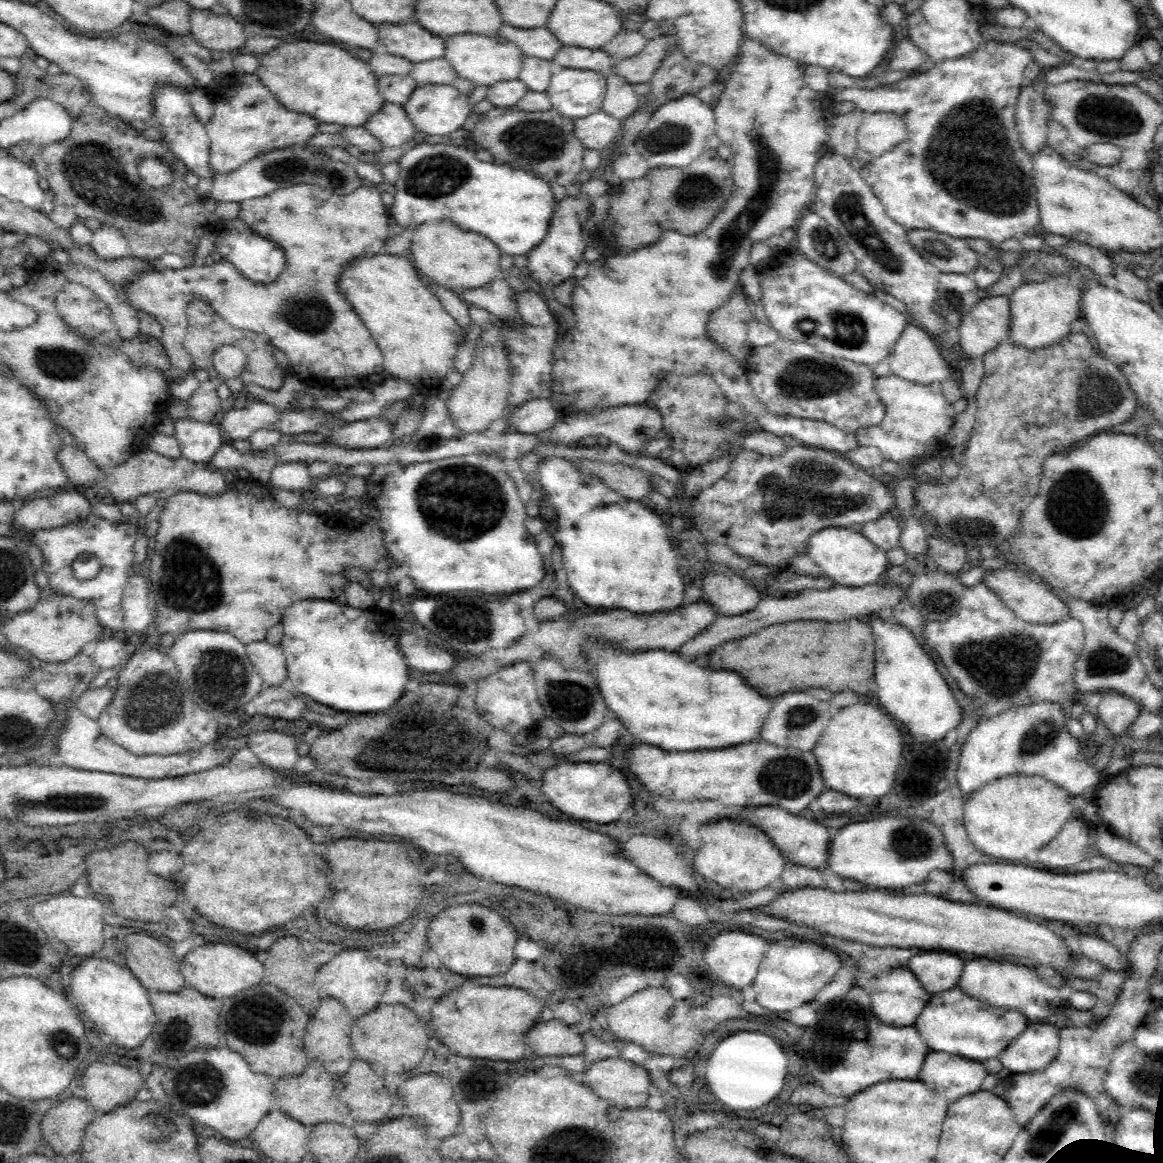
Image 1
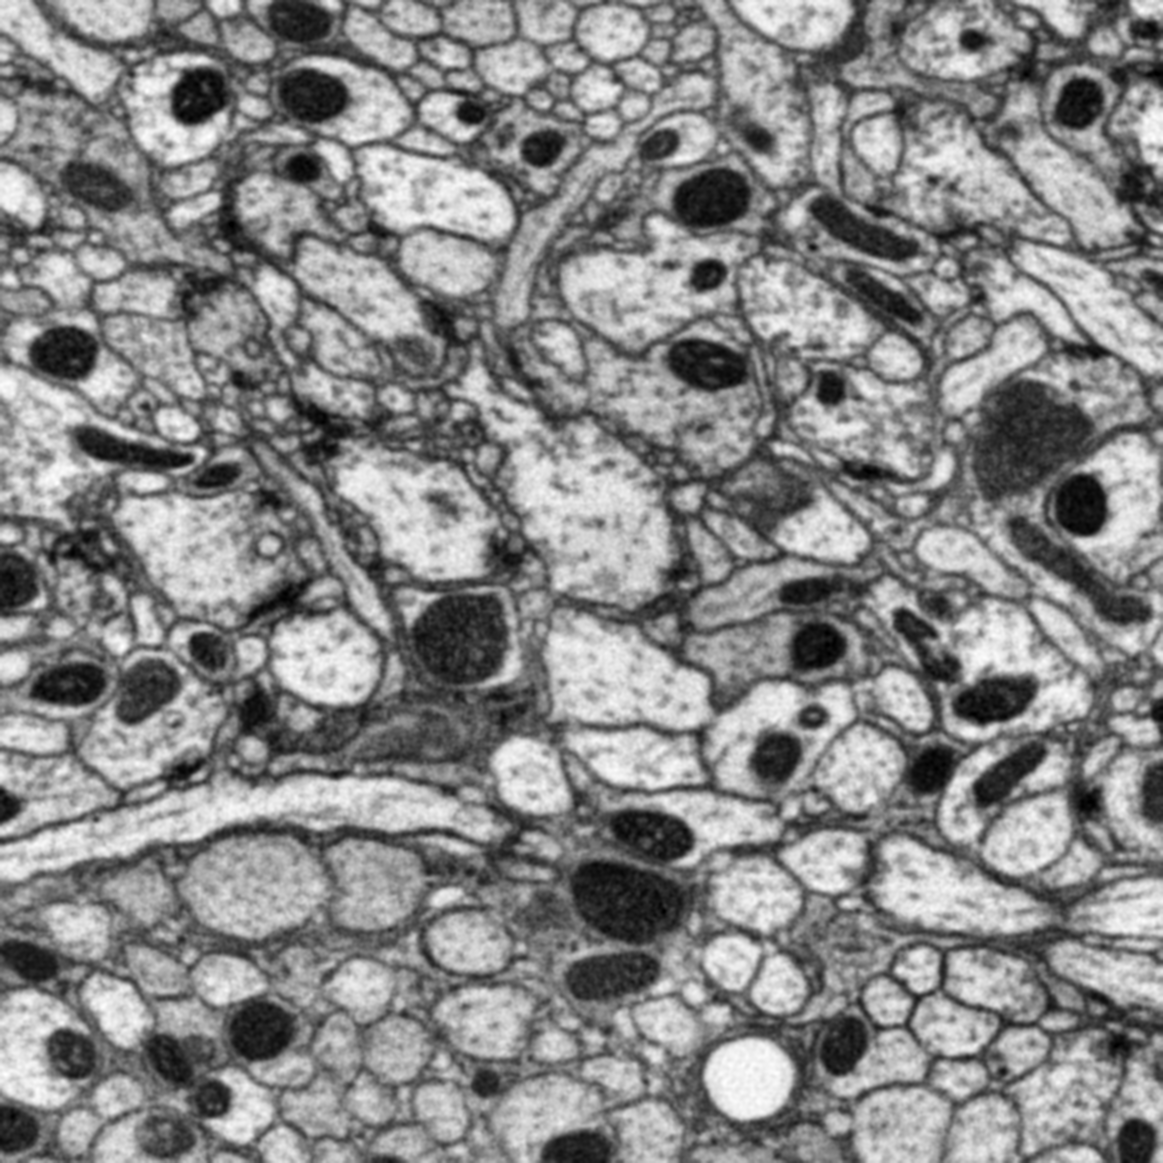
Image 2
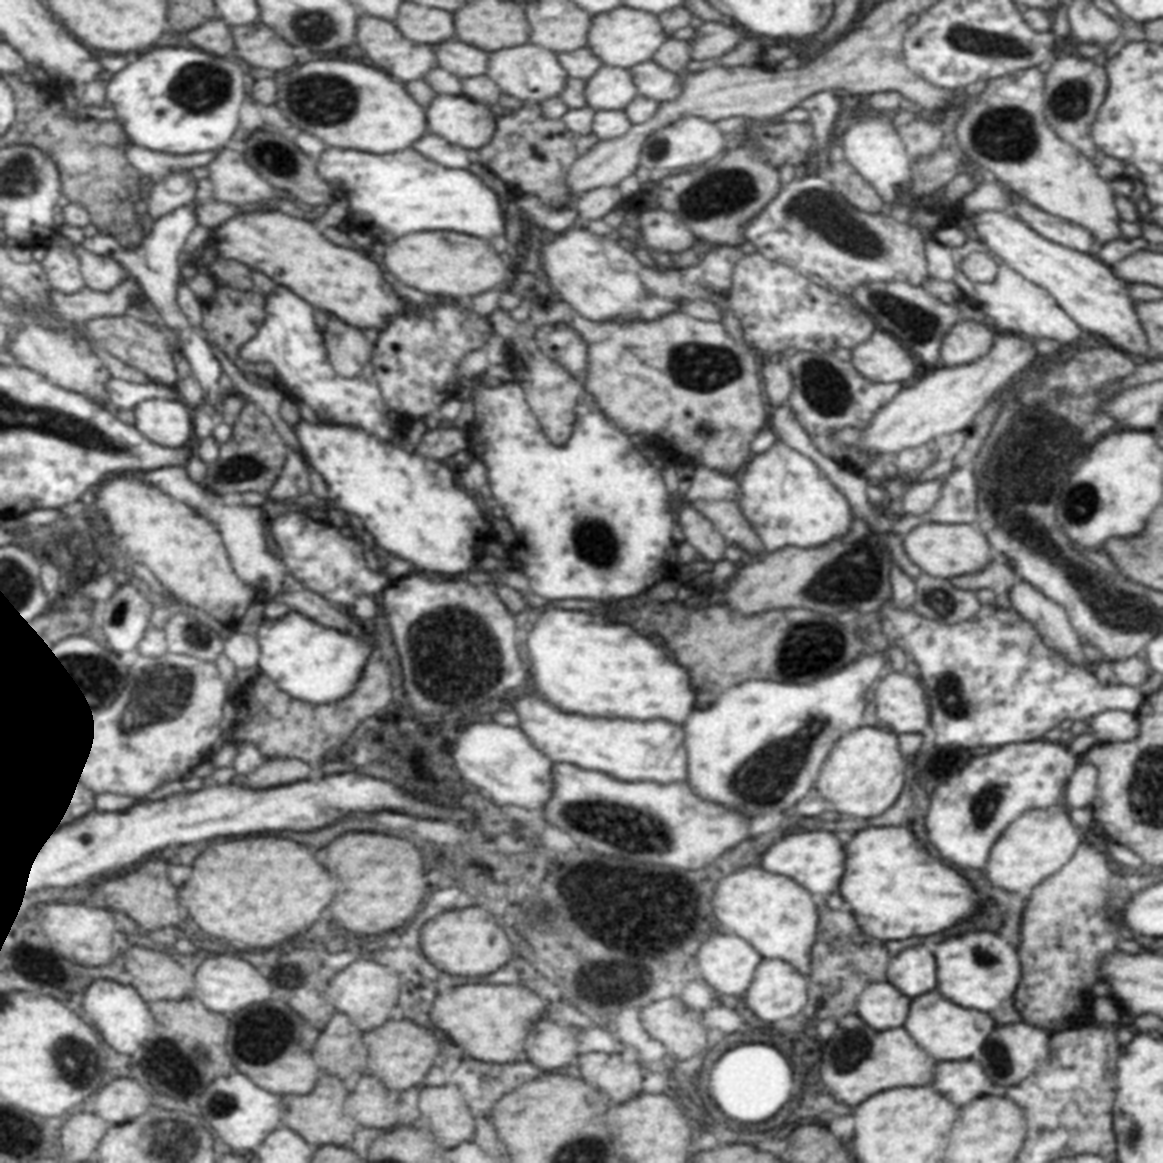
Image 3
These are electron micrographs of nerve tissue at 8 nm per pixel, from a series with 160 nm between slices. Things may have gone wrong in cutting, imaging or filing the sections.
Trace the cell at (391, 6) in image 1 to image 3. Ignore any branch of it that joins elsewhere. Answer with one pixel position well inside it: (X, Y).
(422, 25)

